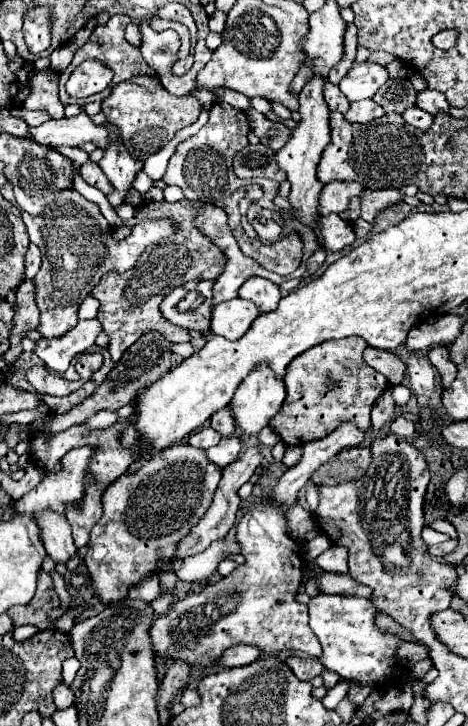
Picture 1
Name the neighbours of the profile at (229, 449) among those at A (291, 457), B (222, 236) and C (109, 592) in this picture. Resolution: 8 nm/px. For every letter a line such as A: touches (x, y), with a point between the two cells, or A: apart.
A: apart
B: apart
C: touches (211, 461)

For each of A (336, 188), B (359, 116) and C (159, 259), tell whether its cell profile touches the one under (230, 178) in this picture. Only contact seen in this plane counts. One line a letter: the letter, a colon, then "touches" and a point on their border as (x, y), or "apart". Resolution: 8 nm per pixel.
A: apart
B: apart
C: touches (193, 201)

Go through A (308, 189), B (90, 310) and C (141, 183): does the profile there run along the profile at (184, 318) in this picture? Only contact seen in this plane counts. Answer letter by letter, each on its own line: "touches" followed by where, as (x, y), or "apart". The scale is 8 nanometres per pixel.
A: apart
B: apart
C: apart

